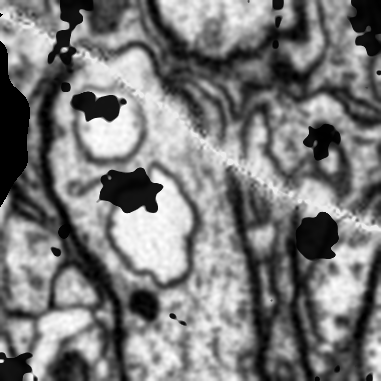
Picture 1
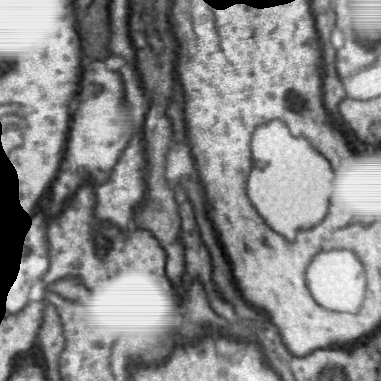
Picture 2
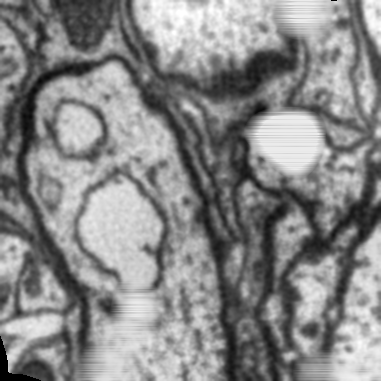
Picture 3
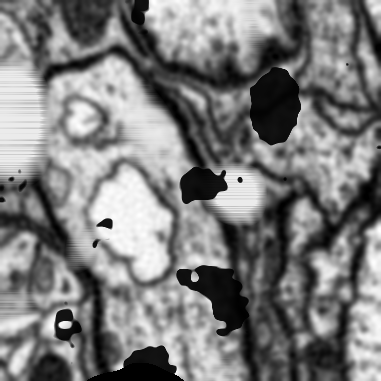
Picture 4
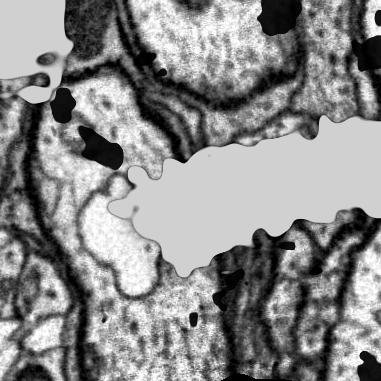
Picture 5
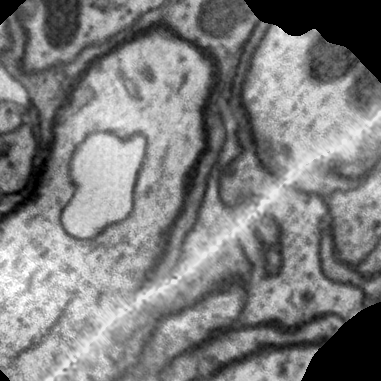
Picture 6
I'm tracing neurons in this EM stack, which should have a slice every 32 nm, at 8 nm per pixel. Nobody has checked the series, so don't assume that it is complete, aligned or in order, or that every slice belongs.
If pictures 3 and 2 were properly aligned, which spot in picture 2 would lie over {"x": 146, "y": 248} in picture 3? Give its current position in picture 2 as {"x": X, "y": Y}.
{"x": 264, "y": 164}

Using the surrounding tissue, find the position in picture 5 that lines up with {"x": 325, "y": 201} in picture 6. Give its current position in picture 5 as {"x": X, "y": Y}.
{"x": 291, "y": 111}

